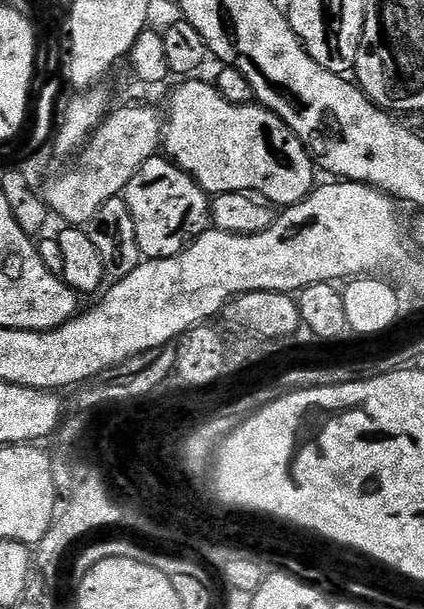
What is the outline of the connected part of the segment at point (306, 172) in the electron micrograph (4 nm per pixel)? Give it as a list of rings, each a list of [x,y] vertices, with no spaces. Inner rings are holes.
[[[182,80],[170,94],[170,115],[164,118],[164,154],[185,174],[202,185],[207,195],[240,192],[252,194],[278,208],[294,206],[315,189],[316,163],[301,140],[276,117],[260,105],[241,106],[224,100],[217,85],[198,80]]]

